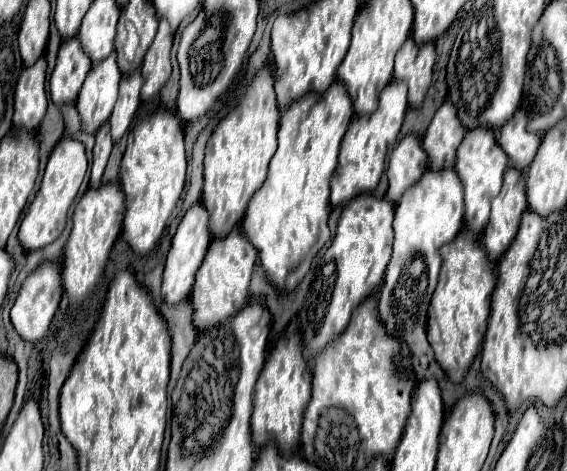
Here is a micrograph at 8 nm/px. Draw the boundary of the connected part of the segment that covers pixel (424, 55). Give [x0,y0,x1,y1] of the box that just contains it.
[408,43,434,107]

